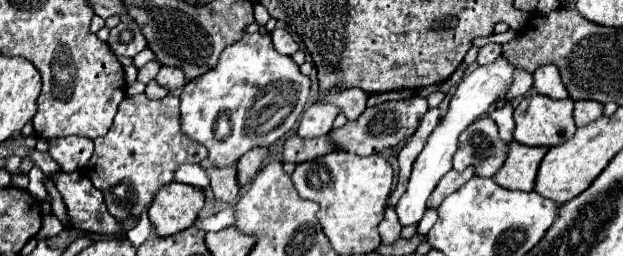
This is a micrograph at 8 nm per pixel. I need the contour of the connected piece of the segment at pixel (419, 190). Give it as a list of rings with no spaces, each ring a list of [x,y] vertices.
[[[500,57],[500,61],[494,61],[492,65],[478,67],[474,73],[466,75],[458,83],[456,93],[452,95],[448,113],[444,115],[444,119],[440,121],[440,125],[430,135],[430,139],[426,143],[426,149],[414,161],[414,169],[412,169],[412,175],[410,175],[410,181],[408,181],[408,189],[406,189],[406,193],[400,197],[400,201],[396,205],[396,215],[398,215],[398,221],[400,221],[402,227],[420,223],[420,219],[422,219],[422,215],[426,211],[426,201],[428,201],[430,193],[434,191],[434,187],[438,185],[438,181],[444,177],[444,173],[448,169],[452,169],[452,157],[456,153],[458,135],[472,121],[476,121],[480,115],[484,115],[488,111],[488,107],[494,105],[496,99],[500,99],[500,97],[506,95],[510,83],[512,83],[512,73],[514,73],[512,65],[508,65],[508,61],[504,57]]]

